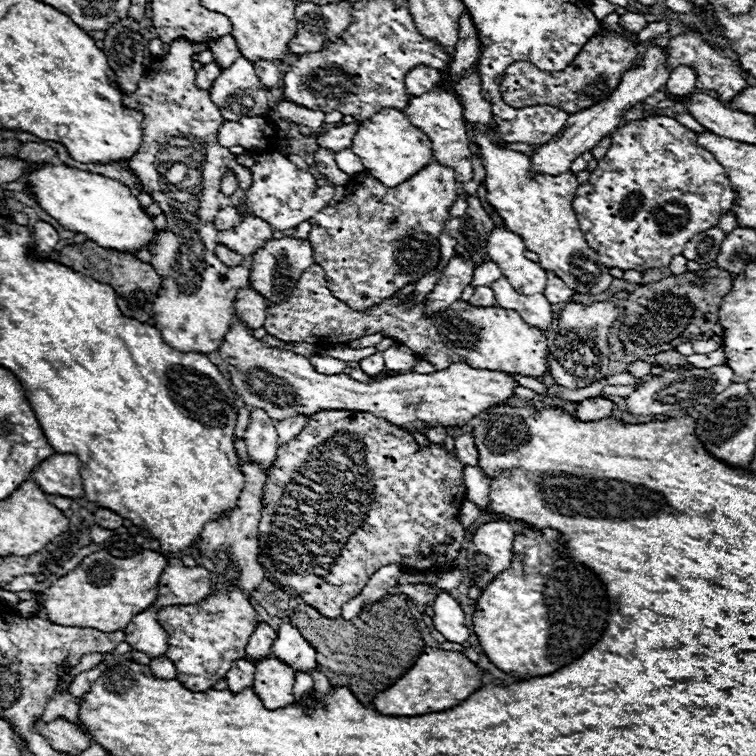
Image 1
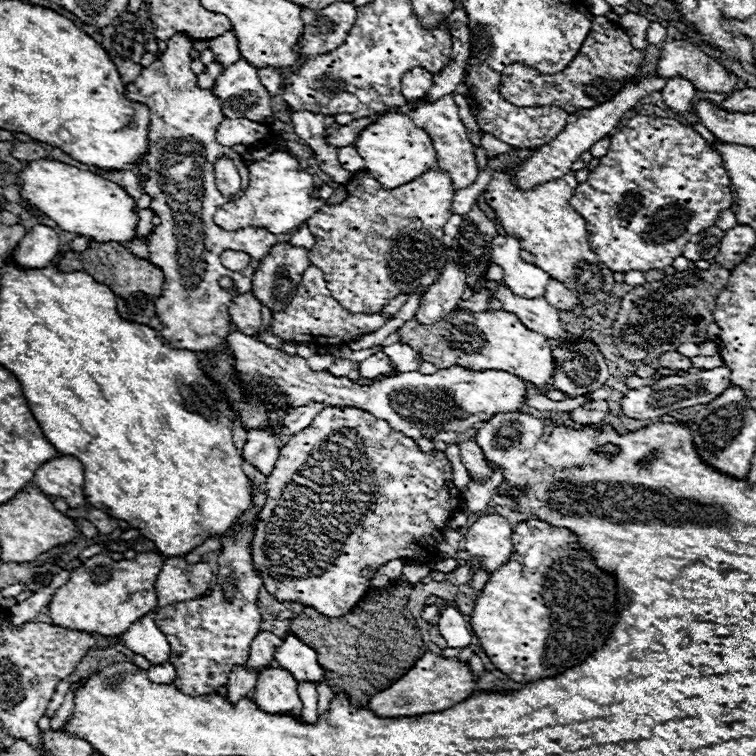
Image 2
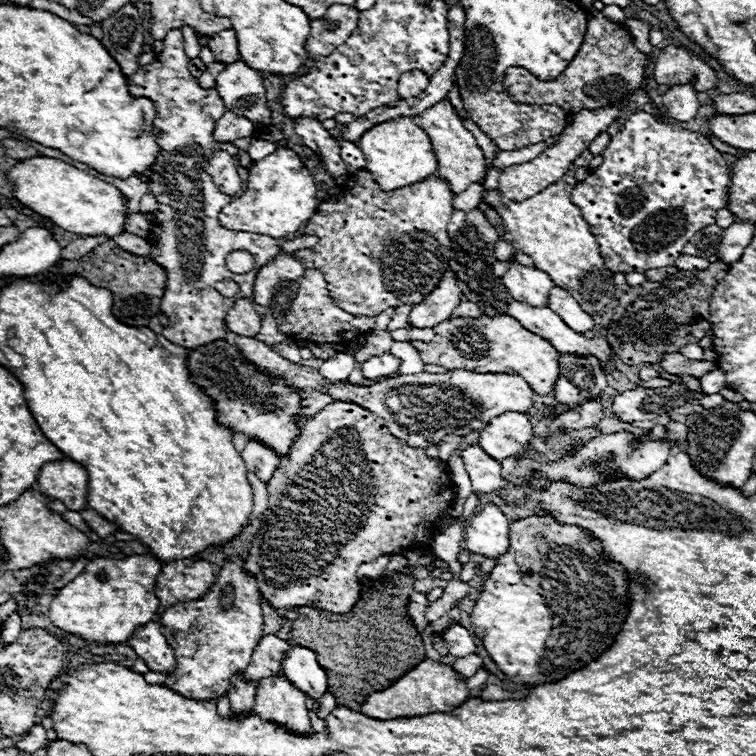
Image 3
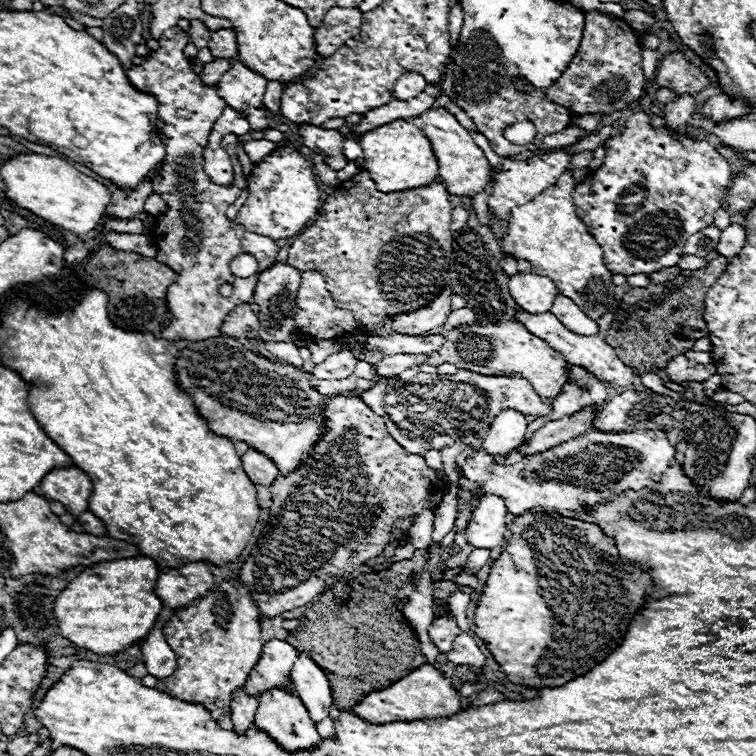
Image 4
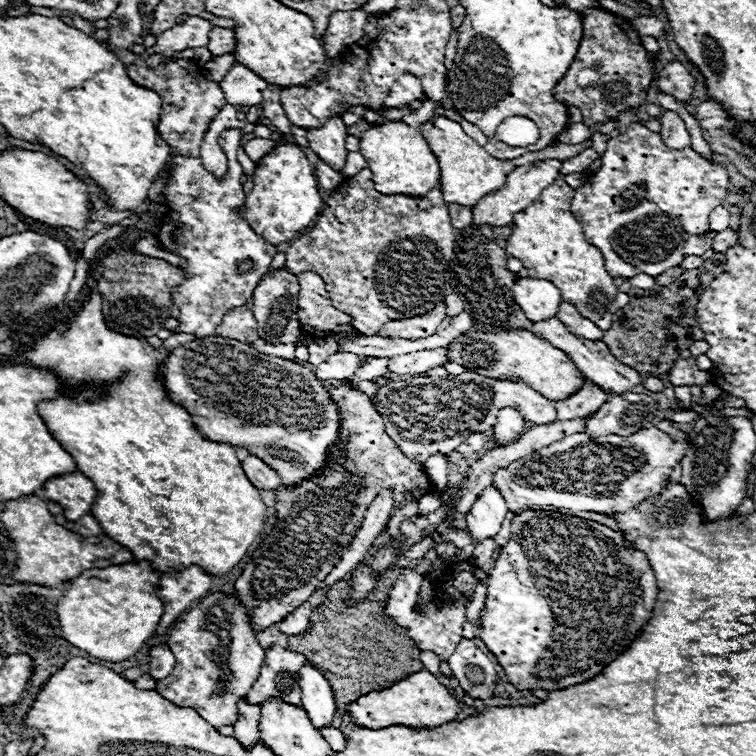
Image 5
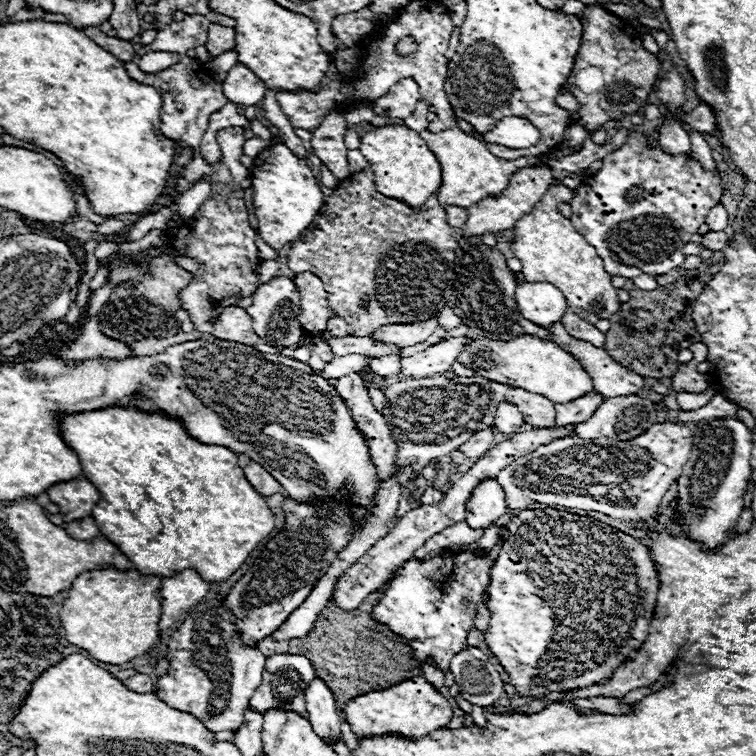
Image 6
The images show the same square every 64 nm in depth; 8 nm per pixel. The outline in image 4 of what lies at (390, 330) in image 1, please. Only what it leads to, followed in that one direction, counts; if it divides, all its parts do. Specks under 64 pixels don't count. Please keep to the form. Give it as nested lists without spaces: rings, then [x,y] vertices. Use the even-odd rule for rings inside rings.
[[[316,270],[302,272],[302,282],[300,282],[300,290],[298,290],[298,296],[296,296],[296,306],[298,306],[296,316],[294,316],[296,332],[308,334],[314,340],[338,340],[346,334],[362,330],[362,326],[354,320],[354,316],[350,312],[344,312],[344,310],[334,306],[334,300],[330,298],[330,294],[326,290],[324,276]],[[512,320],[512,322],[496,322],[496,324],[468,324],[468,326],[458,326],[450,332],[446,332],[444,336],[444,344],[430,352],[426,358],[426,364],[430,366],[438,366],[438,364],[454,364],[456,368],[464,368],[464,370],[472,370],[478,374],[486,374],[486,376],[522,376],[526,378],[532,388],[536,390],[536,394],[540,394],[542,398],[554,398],[562,384],[566,382],[566,360],[560,352],[556,352],[546,340],[530,334],[520,322]]]

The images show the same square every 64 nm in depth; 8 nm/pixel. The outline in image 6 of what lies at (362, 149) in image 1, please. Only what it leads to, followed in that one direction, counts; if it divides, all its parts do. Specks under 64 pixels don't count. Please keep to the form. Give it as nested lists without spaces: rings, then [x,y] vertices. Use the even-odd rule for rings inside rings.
[[[380,126],[362,136],[360,152],[370,162],[376,190],[388,198],[400,198],[410,206],[422,206],[442,184],[442,168],[418,132],[406,126]]]

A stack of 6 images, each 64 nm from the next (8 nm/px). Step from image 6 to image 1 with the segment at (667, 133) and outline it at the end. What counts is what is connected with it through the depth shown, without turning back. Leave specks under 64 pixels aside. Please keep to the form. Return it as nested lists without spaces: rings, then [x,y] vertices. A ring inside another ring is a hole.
[[[678,66],[676,70],[672,70],[668,84],[666,84],[666,92],[674,94],[674,96],[688,96],[696,90],[696,70],[692,66]]]

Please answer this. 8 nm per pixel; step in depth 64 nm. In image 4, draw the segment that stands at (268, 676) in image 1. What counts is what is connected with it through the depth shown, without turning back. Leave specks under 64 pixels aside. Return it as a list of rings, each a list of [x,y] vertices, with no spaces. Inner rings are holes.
[[[284,688],[268,690],[258,698],[258,710],[256,710],[254,720],[260,726],[260,730],[270,734],[270,738],[274,738],[282,748],[286,748],[290,752],[292,750],[304,750],[304,748],[316,746],[320,742],[316,726],[308,714],[306,706],[300,702],[300,696],[286,692]]]

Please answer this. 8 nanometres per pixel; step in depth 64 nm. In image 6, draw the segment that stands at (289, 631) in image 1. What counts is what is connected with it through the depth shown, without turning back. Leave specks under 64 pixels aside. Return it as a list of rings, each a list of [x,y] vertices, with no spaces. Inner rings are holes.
[[[316,676],[304,690],[304,702],[316,734],[326,742],[334,742],[340,736],[340,712],[326,682]]]

